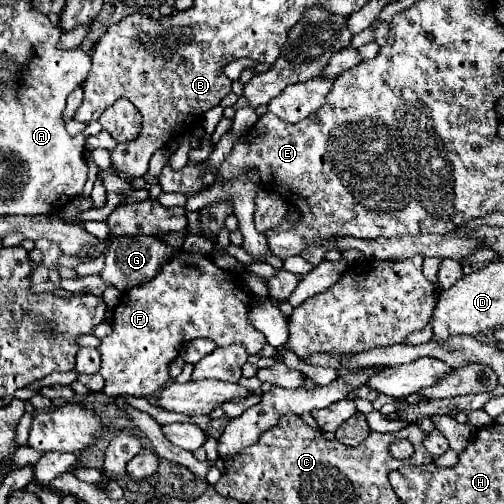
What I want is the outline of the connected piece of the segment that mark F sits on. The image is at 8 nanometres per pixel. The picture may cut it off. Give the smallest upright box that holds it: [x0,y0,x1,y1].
[98,252,266,398]

